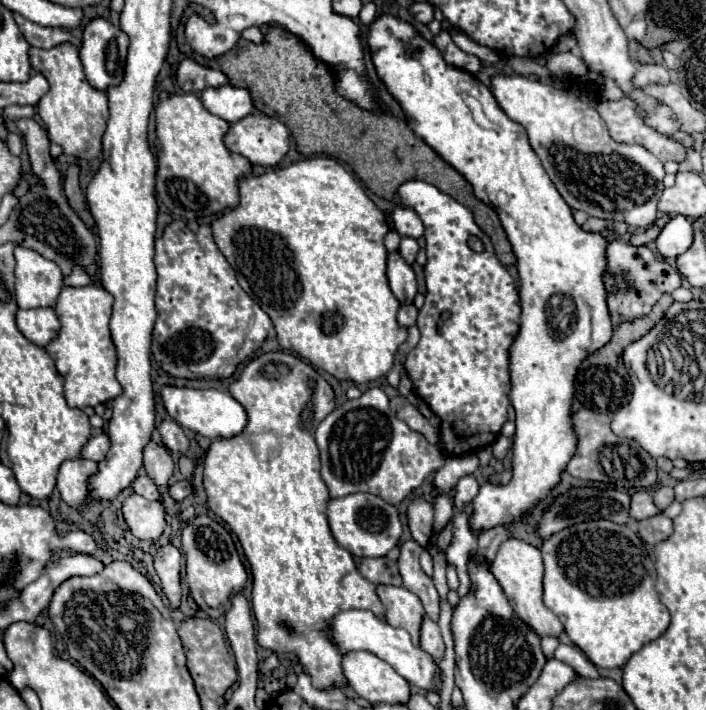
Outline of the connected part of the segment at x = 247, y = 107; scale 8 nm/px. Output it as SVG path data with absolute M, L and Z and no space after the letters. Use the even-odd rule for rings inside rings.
M230 84L202 90L200 100L210 114L220 116L222 120L230 120L230 124L238 122L254 110L248 90L234 88Z

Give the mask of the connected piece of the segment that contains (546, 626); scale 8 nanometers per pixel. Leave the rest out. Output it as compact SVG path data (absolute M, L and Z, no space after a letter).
M508 538L500 544L496 558L490 566L490 572L494 574L494 578L498 580L498 584L502 586L504 594L508 596L512 610L538 634L538 636L558 636L564 628L558 620L558 616L548 610L542 602L542 574L544 574L544 566L542 566L542 554L536 546L518 540L518 538Z

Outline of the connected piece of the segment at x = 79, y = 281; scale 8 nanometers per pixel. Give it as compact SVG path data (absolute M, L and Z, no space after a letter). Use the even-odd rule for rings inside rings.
M74 266L74 272L64 278L66 286L88 286L90 282L92 282L90 276L82 268L78 268L78 266Z

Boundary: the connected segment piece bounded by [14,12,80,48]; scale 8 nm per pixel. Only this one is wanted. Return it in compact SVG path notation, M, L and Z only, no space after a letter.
M14 12L14 20L30 46L52 48L62 42L72 42L74 46L80 46L80 40L76 36L72 36L70 32L64 32L60 28L40 28L40 24L32 24L30 20L24 20L24 16L20 16L18 12Z

